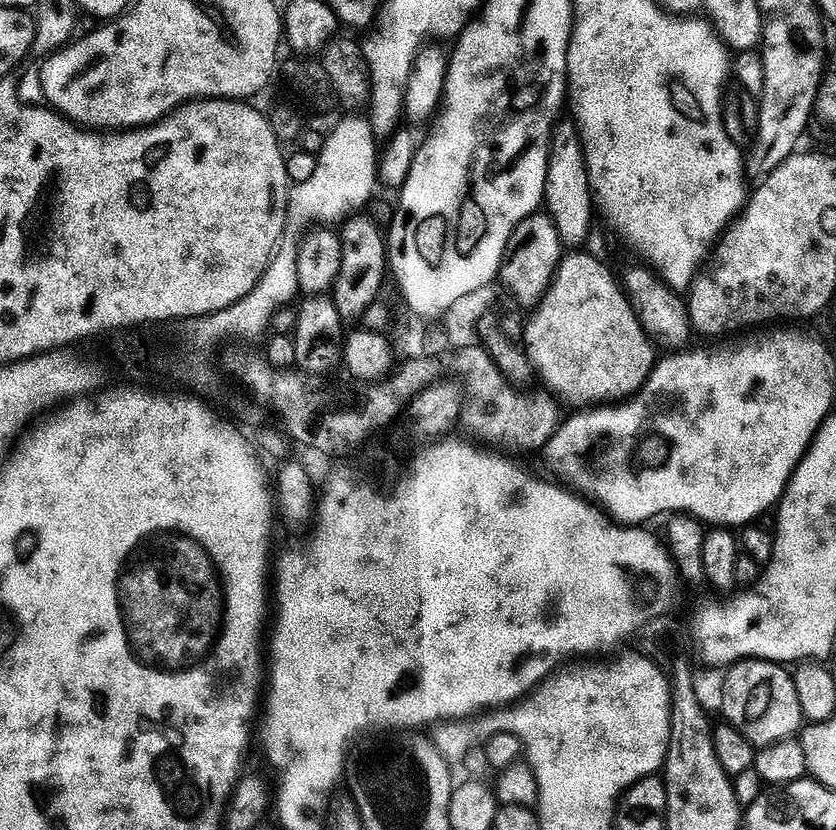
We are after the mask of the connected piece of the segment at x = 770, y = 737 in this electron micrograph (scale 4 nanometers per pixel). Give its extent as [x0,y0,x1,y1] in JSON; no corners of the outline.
[724,659,806,750]

